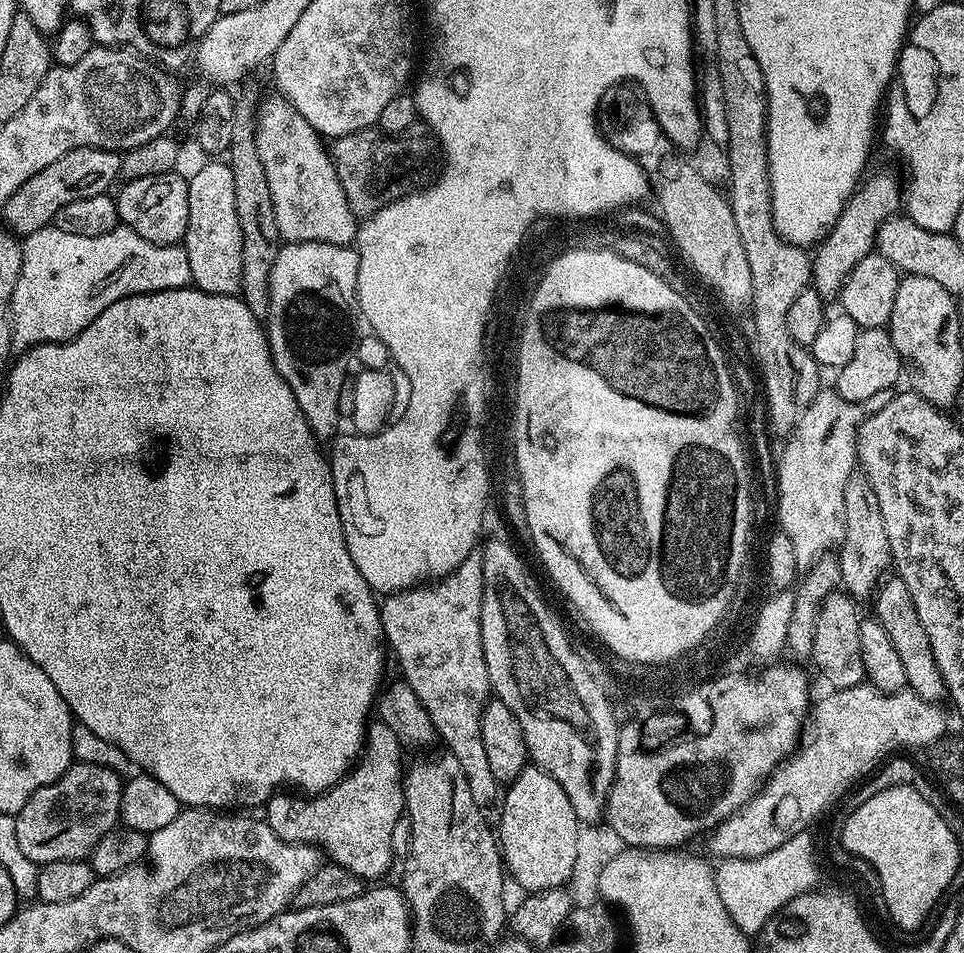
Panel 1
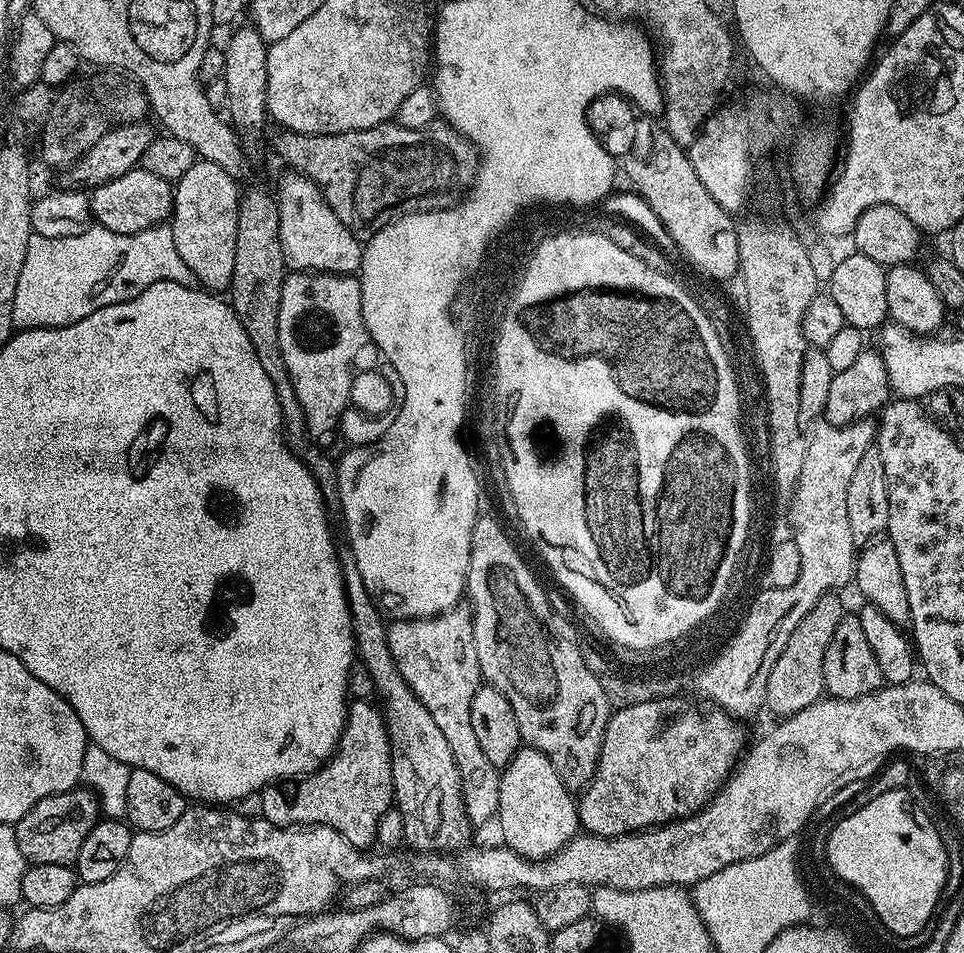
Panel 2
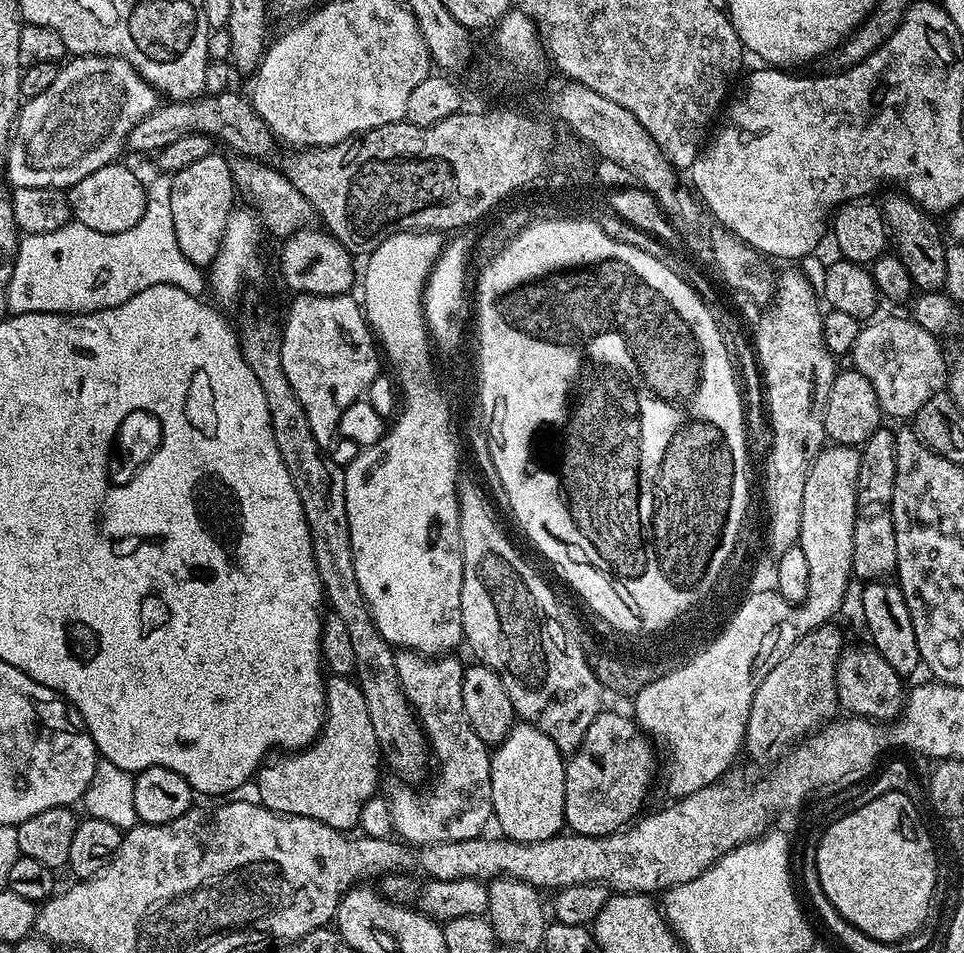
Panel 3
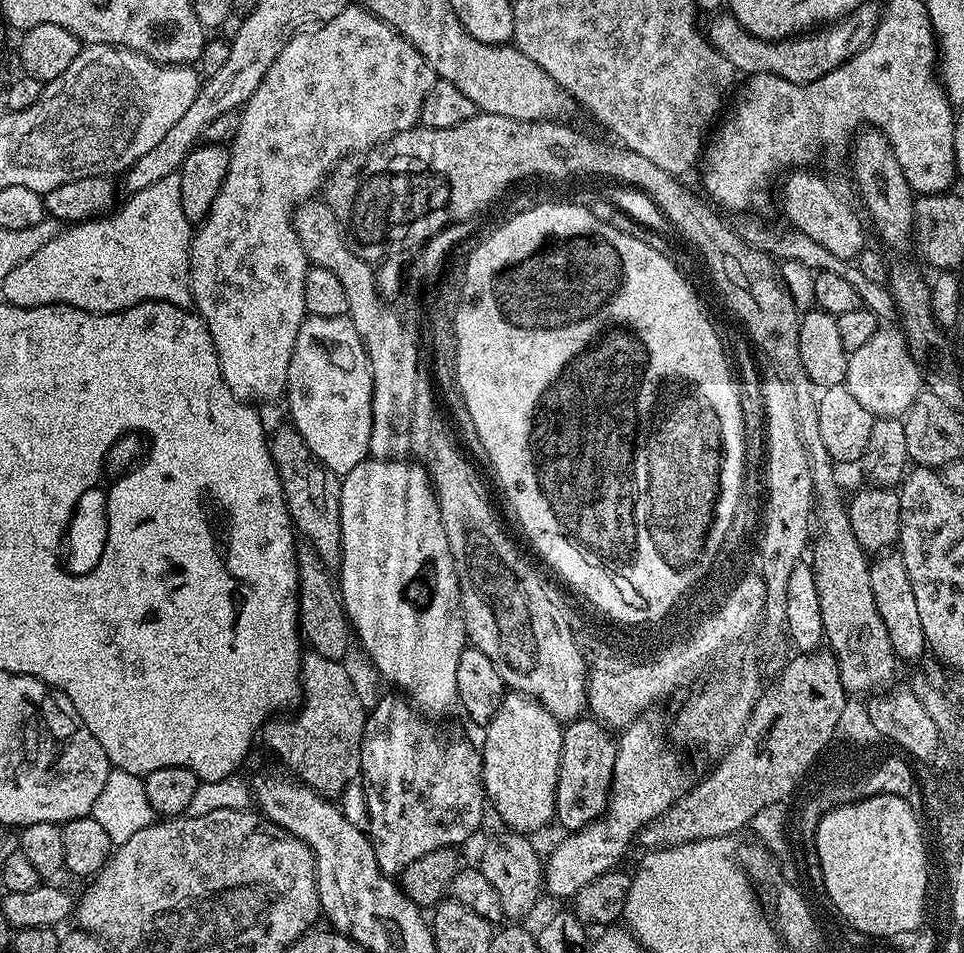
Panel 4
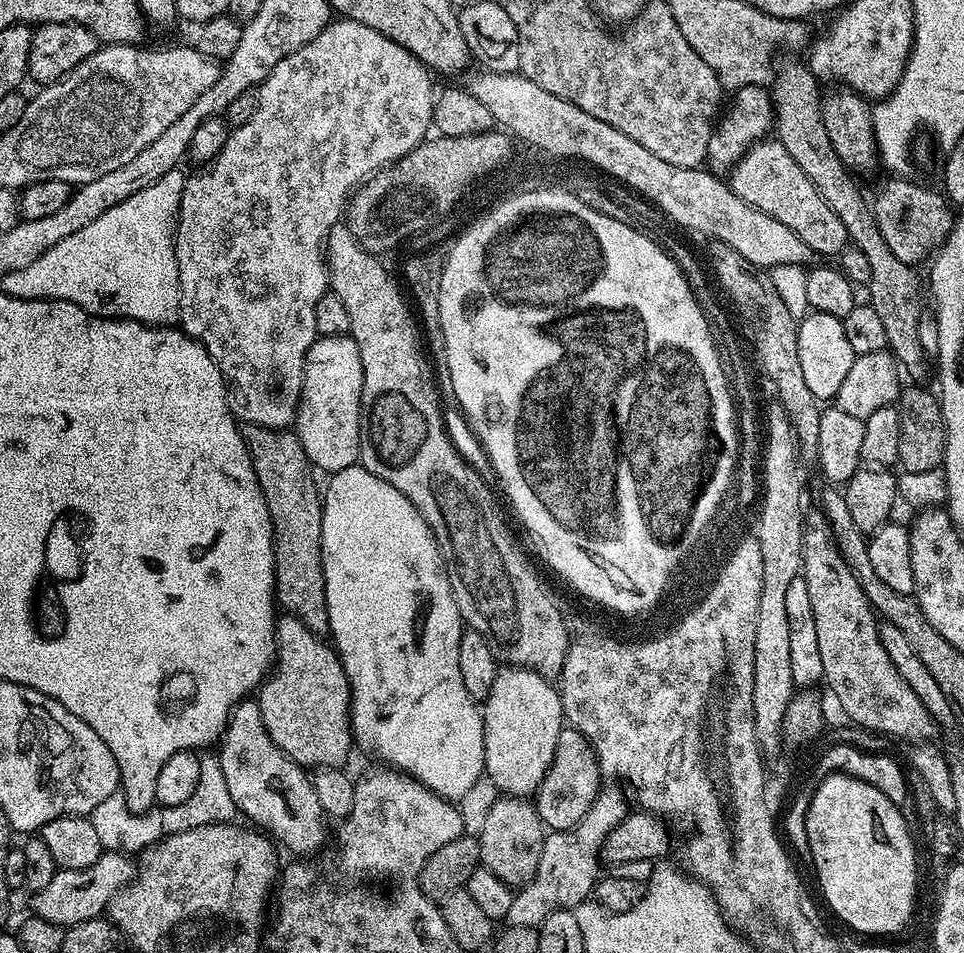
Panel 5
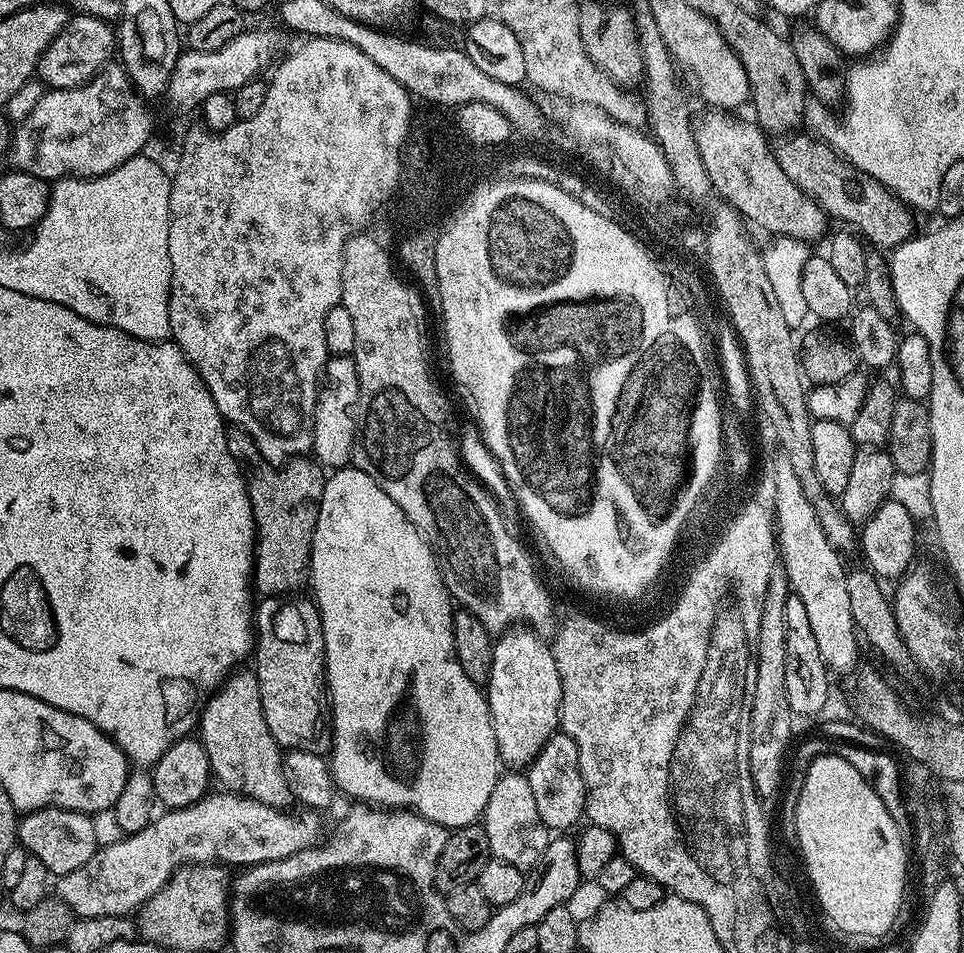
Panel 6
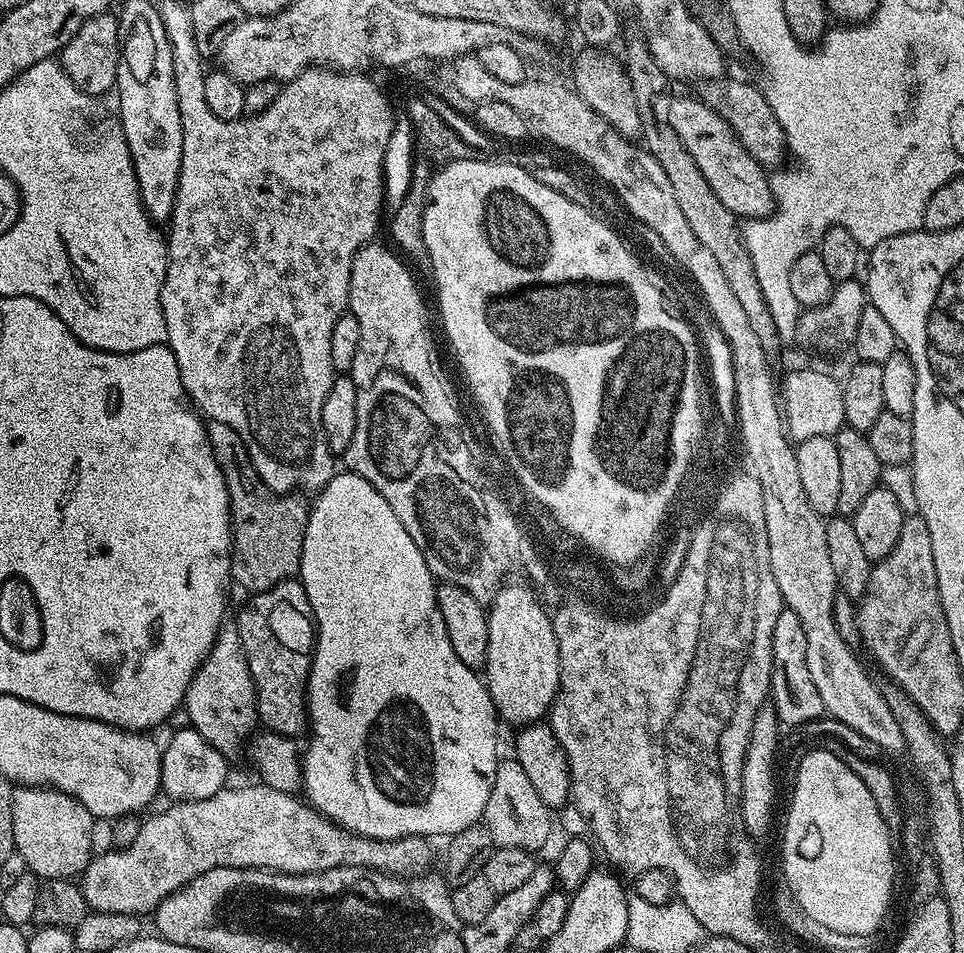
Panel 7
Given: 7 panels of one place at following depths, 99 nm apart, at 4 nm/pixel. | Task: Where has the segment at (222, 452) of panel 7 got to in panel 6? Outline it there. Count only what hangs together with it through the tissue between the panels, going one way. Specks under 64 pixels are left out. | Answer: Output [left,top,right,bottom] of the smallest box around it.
[226,424,326,597]

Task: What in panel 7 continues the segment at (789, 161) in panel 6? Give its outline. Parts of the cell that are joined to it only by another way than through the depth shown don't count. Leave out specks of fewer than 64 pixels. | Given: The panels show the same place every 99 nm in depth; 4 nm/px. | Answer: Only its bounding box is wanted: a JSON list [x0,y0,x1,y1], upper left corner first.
[700,76,788,169]

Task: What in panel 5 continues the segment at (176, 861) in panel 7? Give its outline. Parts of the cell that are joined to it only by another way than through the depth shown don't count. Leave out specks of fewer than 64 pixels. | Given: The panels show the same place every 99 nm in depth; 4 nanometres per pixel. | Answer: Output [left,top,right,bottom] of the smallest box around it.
[31,852,137,926]

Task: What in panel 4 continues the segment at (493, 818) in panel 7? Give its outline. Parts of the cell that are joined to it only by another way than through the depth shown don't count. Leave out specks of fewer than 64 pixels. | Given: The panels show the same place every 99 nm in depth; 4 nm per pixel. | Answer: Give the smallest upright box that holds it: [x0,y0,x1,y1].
[480,830,544,918]

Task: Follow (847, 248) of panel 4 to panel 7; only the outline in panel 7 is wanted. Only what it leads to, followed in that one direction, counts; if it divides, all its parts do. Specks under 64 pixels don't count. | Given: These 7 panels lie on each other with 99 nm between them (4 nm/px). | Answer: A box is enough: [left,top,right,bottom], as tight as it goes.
[668,95,776,221]

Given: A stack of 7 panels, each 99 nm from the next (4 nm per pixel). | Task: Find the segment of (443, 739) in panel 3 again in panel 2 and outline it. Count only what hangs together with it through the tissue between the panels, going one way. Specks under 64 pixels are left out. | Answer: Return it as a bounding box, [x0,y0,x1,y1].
[388,606,501,826]

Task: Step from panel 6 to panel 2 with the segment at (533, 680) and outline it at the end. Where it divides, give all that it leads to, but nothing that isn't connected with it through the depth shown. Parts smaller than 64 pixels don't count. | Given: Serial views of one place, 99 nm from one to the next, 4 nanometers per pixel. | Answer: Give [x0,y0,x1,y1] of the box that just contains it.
[498,747,580,860]

